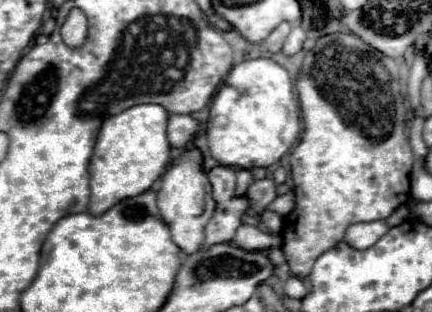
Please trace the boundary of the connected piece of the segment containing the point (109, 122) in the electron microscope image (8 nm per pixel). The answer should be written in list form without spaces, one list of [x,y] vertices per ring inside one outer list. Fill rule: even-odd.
[[[137,105],[105,119],[89,159],[91,215],[103,215],[109,207],[113,207],[113,203],[149,191],[151,185],[161,177],[171,159],[171,147],[165,133],[167,119],[169,113],[161,105]]]

